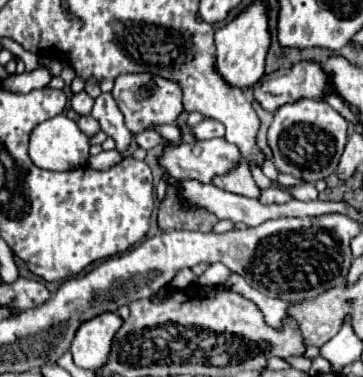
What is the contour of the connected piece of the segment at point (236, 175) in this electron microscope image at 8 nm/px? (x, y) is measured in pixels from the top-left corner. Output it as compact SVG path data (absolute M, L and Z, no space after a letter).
M241 163L241 167L237 167L237 171L233 171L233 175L223 175L223 177L213 179L213 185L221 187L223 191L243 195L243 197L255 197L257 199L261 195L261 189L253 181L247 163Z

